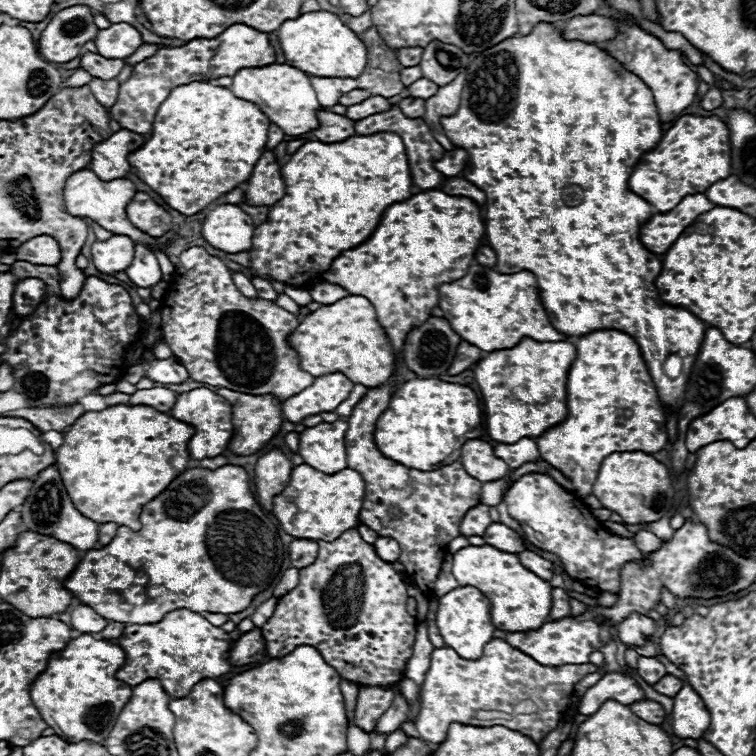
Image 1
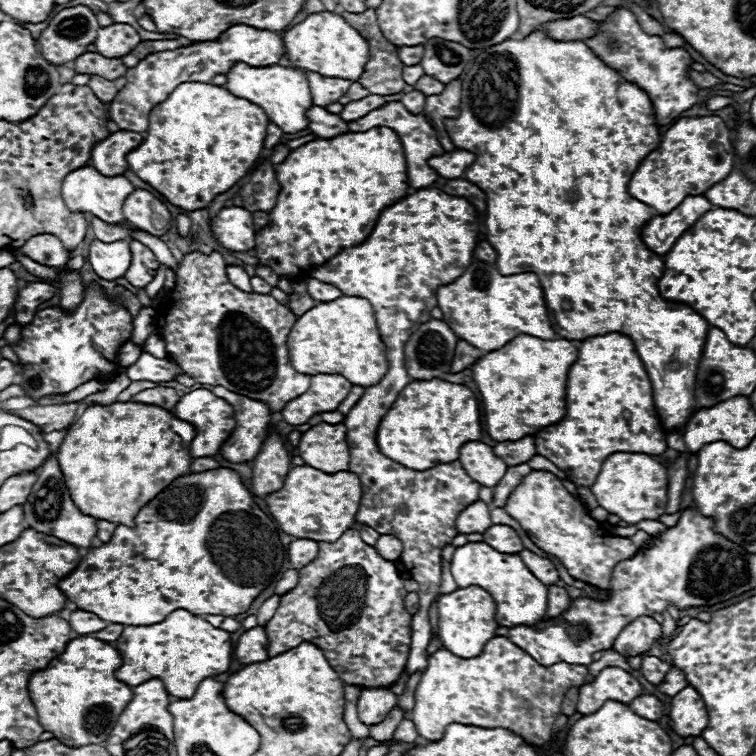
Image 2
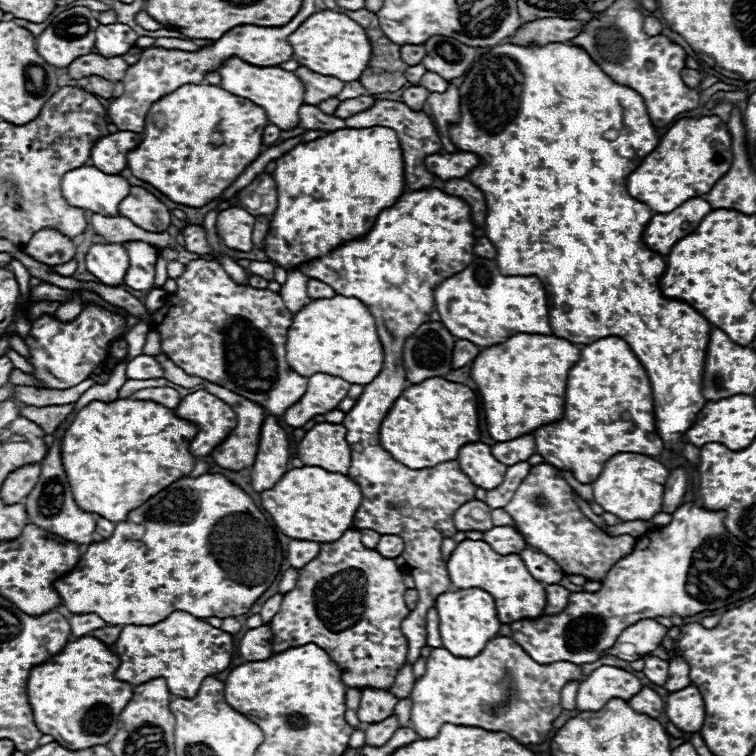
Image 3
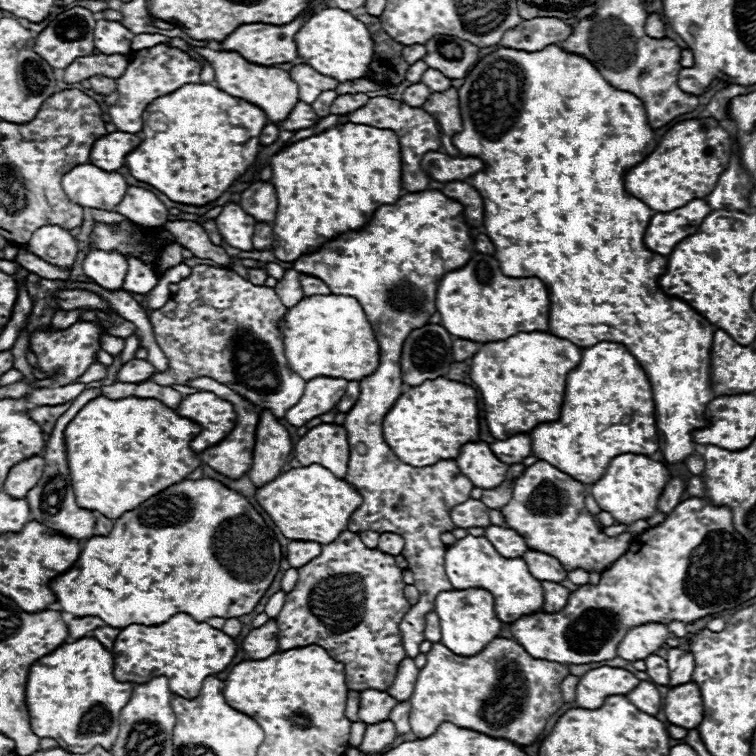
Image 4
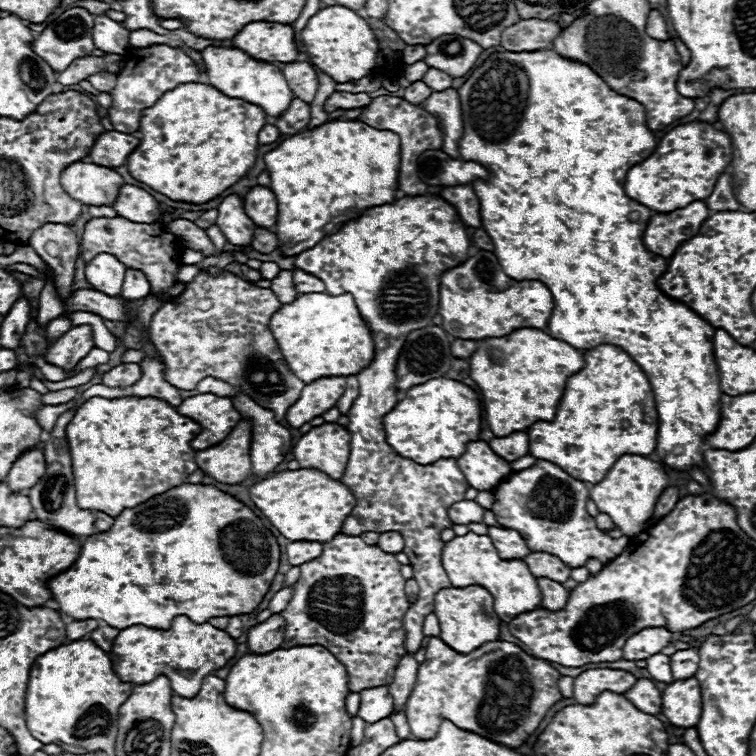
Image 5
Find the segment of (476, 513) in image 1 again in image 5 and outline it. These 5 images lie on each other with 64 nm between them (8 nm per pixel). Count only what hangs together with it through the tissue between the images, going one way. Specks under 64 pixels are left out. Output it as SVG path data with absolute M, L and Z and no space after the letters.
M460 500L448 508L448 516L452 524L470 524L470 522L482 522L484 508L476 504L474 500Z

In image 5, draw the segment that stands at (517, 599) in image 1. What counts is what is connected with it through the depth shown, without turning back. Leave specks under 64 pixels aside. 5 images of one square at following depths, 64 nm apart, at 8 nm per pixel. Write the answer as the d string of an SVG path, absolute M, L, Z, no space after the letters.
M468 532L464 536L456 536L450 542L446 542L442 548L442 564L444 564L444 570L452 586L464 588L464 586L478 584L478 586L488 588L488 592L492 592L494 596L494 612L504 622L512 620L514 616L522 612L530 612L540 606L542 594L538 588L536 576L532 576L526 562L524 560L502 560L490 536L486 534L478 536L474 532Z

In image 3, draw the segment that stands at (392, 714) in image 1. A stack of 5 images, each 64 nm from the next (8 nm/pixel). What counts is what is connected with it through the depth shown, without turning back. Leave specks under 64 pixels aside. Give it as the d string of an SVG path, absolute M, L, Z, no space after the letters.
M388 716L388 720L370 724L366 728L366 746L376 746L376 748L384 746L394 736L396 730L398 730L396 716Z

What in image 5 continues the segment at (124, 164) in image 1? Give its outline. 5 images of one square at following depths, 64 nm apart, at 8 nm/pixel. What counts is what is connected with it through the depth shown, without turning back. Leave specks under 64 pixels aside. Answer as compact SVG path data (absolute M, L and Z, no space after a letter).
M108 130L104 134L98 136L98 140L94 142L92 150L90 150L90 160L94 164L106 166L106 168L118 168L126 162L128 154L140 144L140 140L132 134L124 134L124 132L116 132L116 130Z

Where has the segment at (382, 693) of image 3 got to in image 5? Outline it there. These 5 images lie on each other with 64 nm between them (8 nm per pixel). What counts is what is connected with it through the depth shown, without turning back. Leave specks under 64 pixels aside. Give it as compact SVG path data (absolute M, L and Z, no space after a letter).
M378 686L378 688L368 688L360 692L360 710L358 716L368 722L374 724L382 718L388 718L392 712L394 700L390 696L390 688L388 686Z

